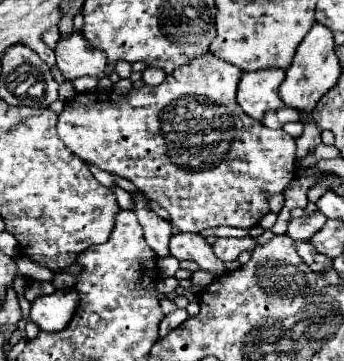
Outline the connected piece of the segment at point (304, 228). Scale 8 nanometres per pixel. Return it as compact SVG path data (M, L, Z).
M317 211L315 215L311 217L299 217L299 219L291 219L289 221L289 229L287 229L287 235L293 239L293 241L301 241L301 239L311 239L313 233L317 233L323 225L325 225L327 217Z

